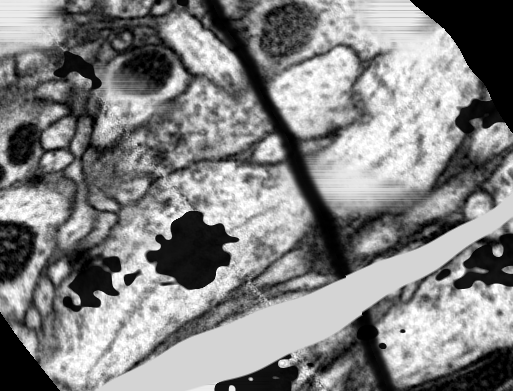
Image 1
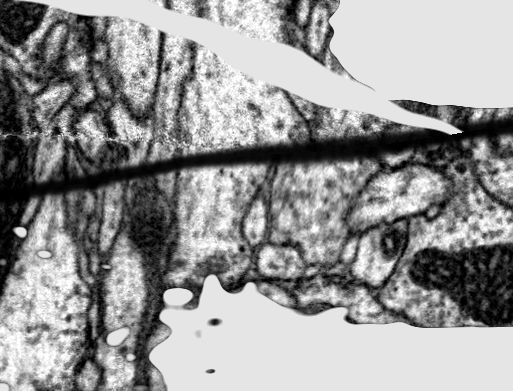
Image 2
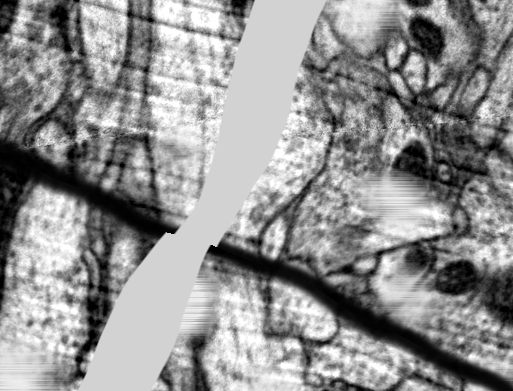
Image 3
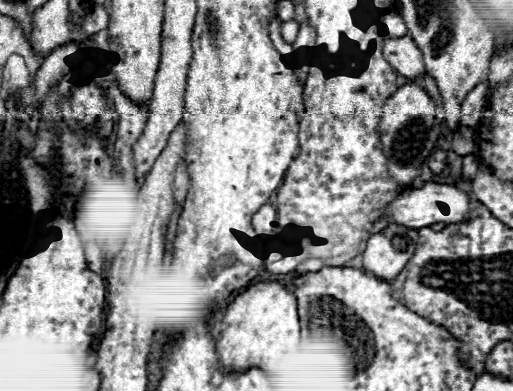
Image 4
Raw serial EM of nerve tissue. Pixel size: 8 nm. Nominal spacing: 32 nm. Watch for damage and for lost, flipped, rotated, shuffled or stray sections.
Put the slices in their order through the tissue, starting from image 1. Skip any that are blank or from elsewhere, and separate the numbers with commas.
1, 3, 2, 4

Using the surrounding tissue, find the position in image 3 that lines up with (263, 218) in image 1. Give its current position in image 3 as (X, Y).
(196, 172)

